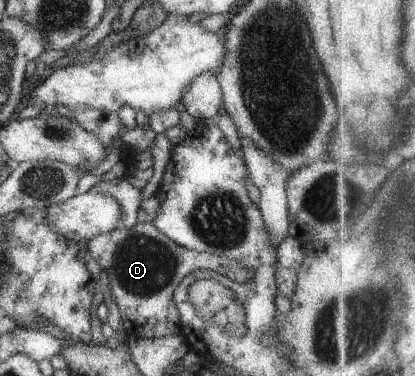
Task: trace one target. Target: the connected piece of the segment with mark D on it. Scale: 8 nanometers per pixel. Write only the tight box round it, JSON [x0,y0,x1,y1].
[85,222,253,338]

